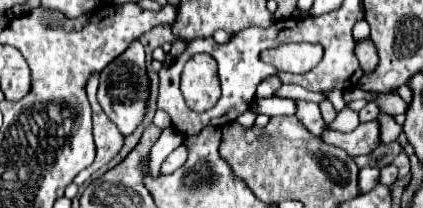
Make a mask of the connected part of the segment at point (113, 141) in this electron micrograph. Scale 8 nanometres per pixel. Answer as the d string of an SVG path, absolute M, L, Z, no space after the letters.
M91 76L87 84L87 96L93 108L93 138L95 138L95 148L97 156L91 166L79 172L79 176L73 180L77 186L81 186L93 172L97 172L101 166L105 166L123 146L123 136L117 132L117 126L105 116L103 108L97 102L97 86L99 86L99 76Z

